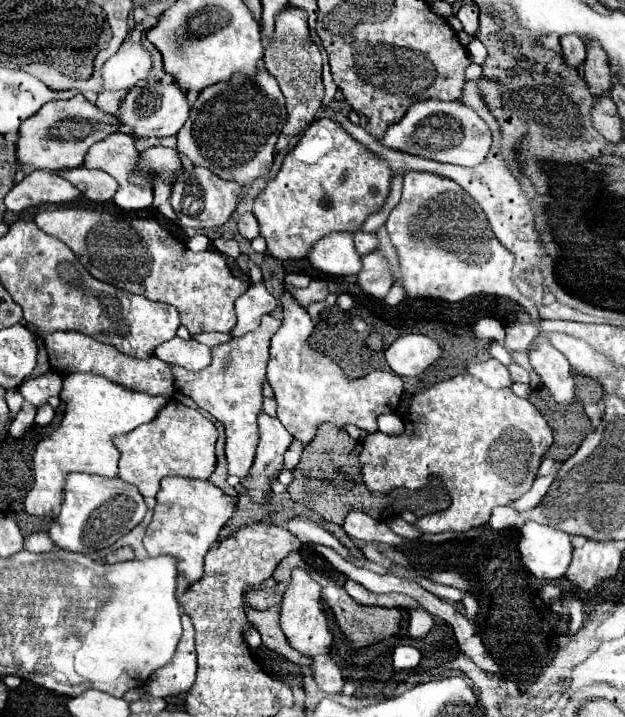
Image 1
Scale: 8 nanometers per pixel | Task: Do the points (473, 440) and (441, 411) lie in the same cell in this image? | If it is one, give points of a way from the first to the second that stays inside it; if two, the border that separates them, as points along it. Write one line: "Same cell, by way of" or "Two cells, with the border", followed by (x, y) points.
Same cell, by way of (457, 417)

